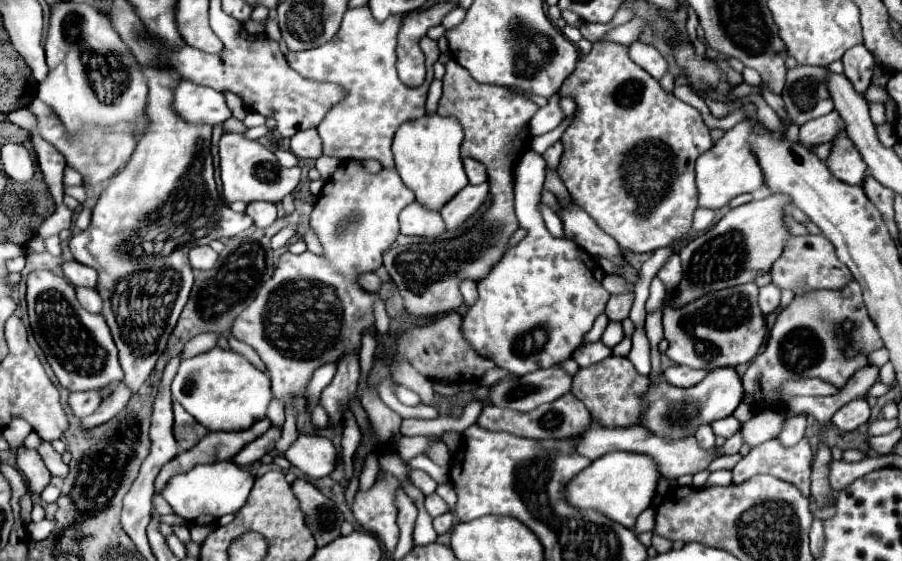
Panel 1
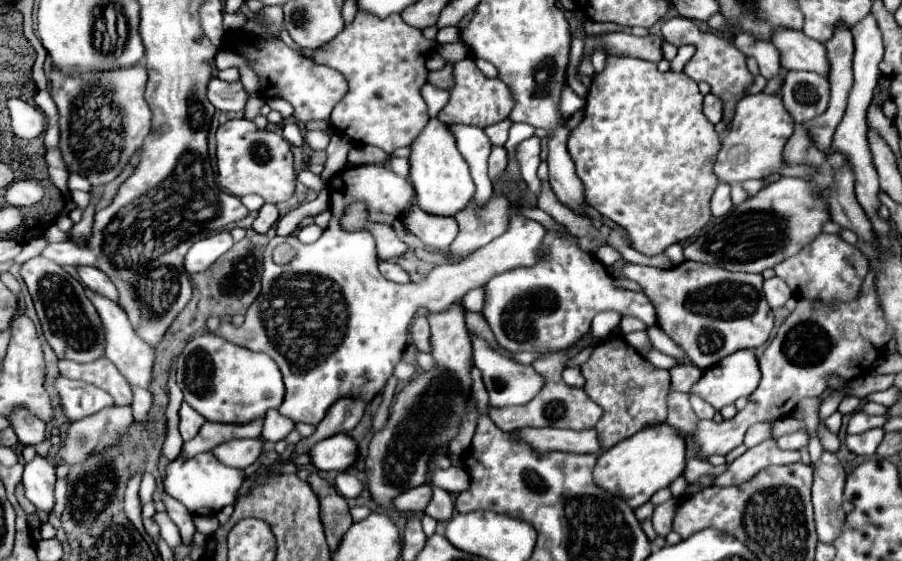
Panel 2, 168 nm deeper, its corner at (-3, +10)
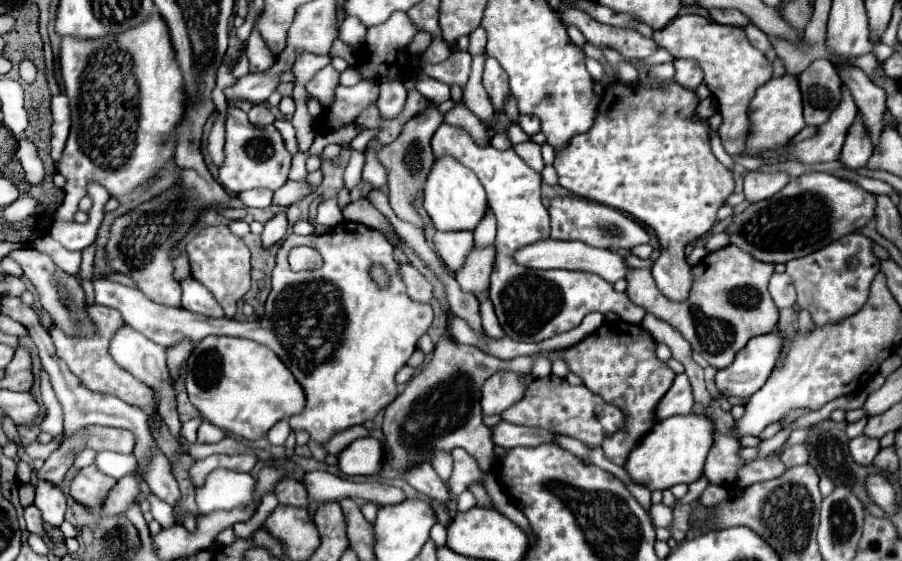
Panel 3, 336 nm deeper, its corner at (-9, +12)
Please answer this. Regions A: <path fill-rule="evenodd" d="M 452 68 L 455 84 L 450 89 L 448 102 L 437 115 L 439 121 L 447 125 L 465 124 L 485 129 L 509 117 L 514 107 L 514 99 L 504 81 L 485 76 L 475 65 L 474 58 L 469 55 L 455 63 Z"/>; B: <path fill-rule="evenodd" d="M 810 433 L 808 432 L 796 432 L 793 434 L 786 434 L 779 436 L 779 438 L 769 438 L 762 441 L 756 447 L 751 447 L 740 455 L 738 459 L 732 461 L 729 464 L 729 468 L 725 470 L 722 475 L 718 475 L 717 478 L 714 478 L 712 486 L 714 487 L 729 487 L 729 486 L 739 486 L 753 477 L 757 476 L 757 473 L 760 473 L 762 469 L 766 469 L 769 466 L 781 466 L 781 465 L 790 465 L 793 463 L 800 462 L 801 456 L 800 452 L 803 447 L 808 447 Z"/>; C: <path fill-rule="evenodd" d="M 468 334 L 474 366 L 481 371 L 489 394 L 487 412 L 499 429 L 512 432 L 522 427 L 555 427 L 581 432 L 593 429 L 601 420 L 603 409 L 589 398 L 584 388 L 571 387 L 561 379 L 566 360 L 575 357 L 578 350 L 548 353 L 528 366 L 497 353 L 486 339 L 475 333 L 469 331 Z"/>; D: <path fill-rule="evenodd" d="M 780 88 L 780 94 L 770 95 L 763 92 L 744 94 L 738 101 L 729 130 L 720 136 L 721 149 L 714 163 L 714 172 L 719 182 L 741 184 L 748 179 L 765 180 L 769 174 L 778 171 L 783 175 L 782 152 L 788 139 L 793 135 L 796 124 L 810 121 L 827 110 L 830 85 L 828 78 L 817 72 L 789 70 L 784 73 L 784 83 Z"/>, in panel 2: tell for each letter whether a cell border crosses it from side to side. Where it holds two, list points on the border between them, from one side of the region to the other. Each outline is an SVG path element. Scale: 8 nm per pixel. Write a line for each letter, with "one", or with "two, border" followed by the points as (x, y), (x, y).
A: one
B: two, border (776, 439), (775, 442), (779, 448), (798, 451)
C: two, border (532, 365), (543, 382), (538, 393), (532, 399), (525, 404), (513, 406), (489, 406)
D: two, border (780, 94), (779, 96), (784, 107), (796, 123)

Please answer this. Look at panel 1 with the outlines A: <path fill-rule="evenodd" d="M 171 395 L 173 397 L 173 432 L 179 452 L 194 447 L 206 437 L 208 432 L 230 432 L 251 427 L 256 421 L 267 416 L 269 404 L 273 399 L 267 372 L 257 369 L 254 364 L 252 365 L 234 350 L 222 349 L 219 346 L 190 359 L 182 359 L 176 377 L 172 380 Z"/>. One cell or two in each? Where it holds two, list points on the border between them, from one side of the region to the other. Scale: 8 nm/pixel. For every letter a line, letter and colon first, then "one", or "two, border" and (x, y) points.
A: two, border (173, 400), (191, 414), (209, 431)

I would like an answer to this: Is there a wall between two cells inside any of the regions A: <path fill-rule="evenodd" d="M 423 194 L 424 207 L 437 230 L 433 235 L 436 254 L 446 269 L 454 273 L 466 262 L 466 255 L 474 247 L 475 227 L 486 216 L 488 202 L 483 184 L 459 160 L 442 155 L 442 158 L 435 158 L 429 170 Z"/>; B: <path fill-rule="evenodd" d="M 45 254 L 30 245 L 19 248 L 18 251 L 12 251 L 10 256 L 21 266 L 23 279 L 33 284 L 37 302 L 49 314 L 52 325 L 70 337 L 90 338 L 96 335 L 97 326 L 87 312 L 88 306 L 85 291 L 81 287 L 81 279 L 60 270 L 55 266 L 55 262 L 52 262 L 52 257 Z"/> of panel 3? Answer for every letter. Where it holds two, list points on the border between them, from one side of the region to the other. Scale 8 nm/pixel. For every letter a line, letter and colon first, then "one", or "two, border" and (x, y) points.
A: two, border (437, 230), (468, 229), (473, 232)
B: one

